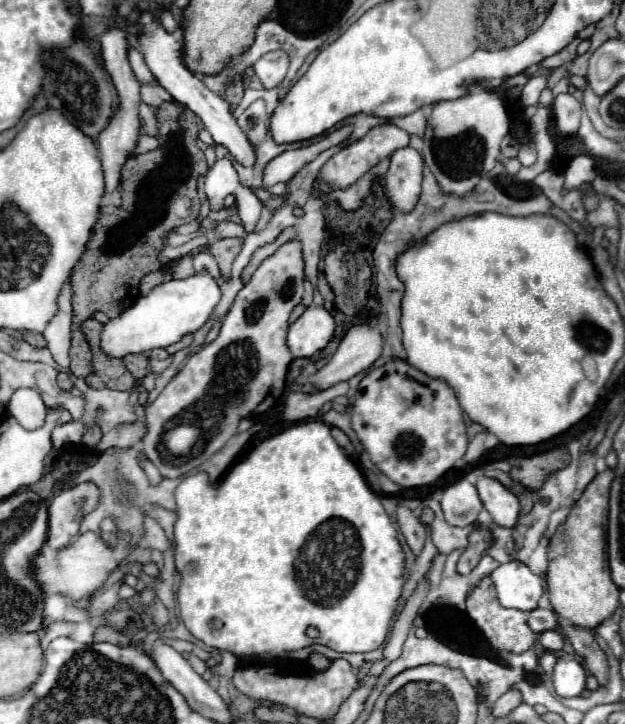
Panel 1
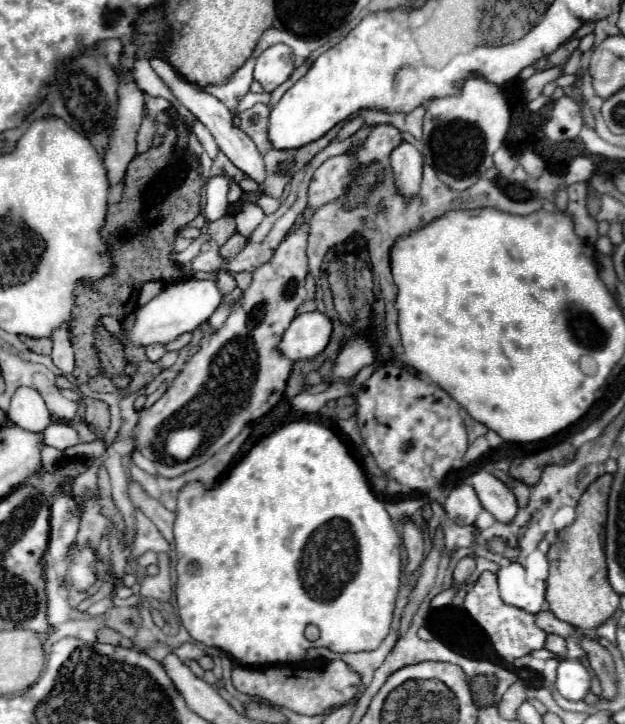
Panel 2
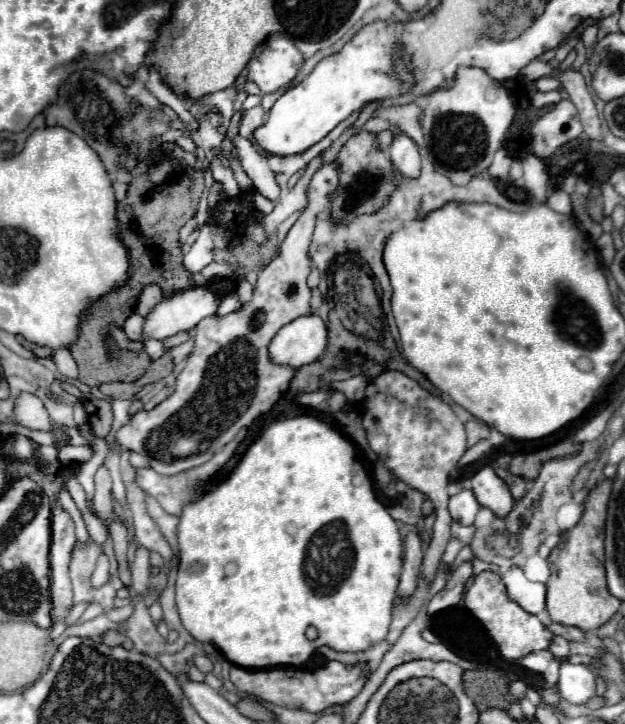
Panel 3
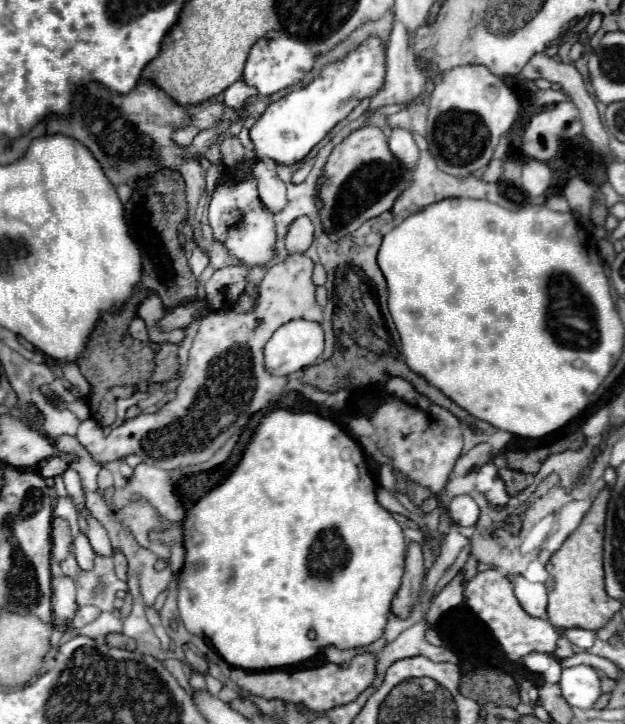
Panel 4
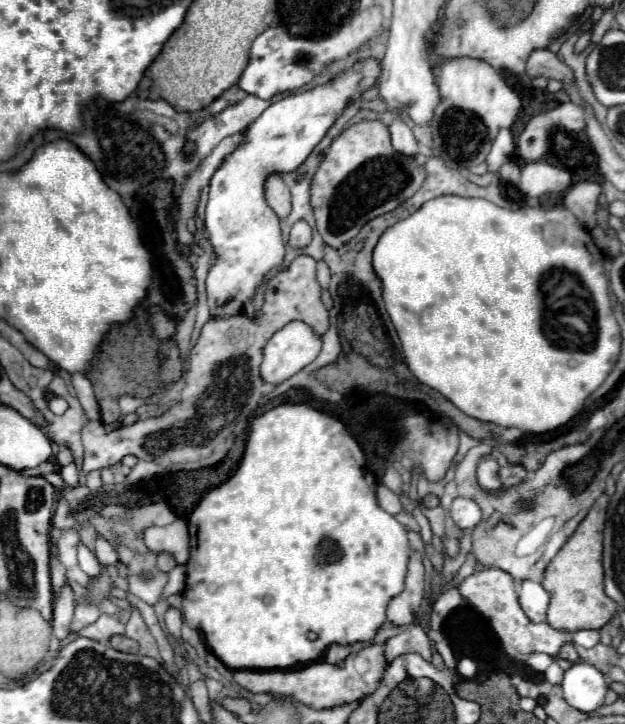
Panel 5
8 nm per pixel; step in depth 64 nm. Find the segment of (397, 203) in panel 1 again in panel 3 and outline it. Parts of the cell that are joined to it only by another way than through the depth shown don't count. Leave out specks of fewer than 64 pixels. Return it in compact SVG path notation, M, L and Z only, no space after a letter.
M394 134L392 146L388 148L388 154L392 158L394 168L408 178L414 178L420 174L420 154L414 140L406 134Z

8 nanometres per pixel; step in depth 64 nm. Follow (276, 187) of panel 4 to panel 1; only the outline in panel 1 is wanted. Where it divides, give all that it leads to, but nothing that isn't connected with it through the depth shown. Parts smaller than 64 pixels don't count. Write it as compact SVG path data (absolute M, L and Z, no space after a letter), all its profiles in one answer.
M148 12L140 16L140 22L144 26L144 32L140 36L140 46L142 46L140 52L144 54L144 60L146 60L148 68L152 70L152 74L156 76L156 80L172 94L172 98L176 102L180 102L182 106L188 106L204 122L206 130L214 138L214 142L222 144L238 164L254 166L256 164L256 148L252 146L248 136L240 130L240 126L236 124L236 118L232 116L228 102L224 102L220 96L216 96L212 90L208 90L204 86L204 82L184 66L182 42L174 34L168 34L160 24L156 24Z

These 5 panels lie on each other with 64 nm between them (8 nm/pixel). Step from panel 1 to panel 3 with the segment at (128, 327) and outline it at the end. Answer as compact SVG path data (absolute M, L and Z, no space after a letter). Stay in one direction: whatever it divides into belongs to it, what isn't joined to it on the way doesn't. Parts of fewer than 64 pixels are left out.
M192 288L164 298L148 316L144 324L144 336L164 340L182 330L194 328L202 318L216 314L218 294L206 288Z

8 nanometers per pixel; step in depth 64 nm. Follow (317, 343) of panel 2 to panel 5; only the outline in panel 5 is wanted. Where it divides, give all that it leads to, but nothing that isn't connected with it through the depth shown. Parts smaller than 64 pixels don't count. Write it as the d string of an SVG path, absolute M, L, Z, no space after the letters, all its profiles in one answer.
M290 322L264 346L260 378L268 384L282 384L308 366L320 352L320 338L304 322Z

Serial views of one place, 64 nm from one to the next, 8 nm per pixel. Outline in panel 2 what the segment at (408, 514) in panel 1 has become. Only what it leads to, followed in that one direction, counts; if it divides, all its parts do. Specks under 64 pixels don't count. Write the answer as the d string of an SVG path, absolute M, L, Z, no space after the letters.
M404 520L404 546L408 554L408 562L404 566L404 576L410 578L422 564L424 560L424 542L422 542L422 532L412 520Z

